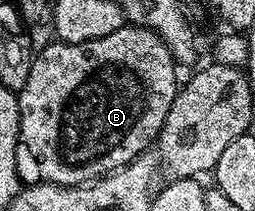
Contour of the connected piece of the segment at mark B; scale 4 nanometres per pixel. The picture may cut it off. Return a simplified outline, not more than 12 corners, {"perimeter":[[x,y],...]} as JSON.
{"perimeter":[[150,29],[40,50],[17,93],[40,180],[158,140],[179,90]]}

